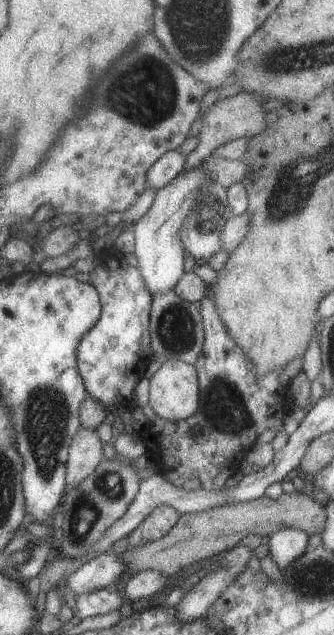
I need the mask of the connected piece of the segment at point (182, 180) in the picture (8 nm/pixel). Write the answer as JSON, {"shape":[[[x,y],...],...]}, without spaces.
{"shape":[[[201,163],[183,169],[165,186],[155,190],[151,206],[131,226],[134,232],[134,252],[130,258],[151,294],[172,288],[181,278],[184,248],[178,232],[186,214],[192,208],[197,208],[199,187],[209,182],[214,181],[202,169]]]}

